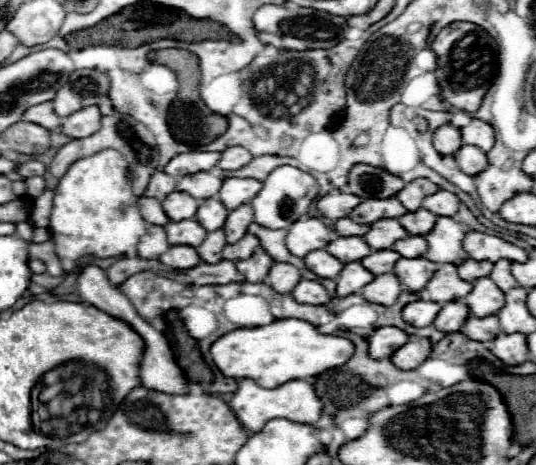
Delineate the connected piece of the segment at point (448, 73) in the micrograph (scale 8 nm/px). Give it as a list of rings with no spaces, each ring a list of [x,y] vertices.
[[[453,22],[435,36],[431,48],[439,58],[435,74],[439,78],[443,100],[459,110],[477,112],[483,96],[497,78],[497,42],[477,24]]]

